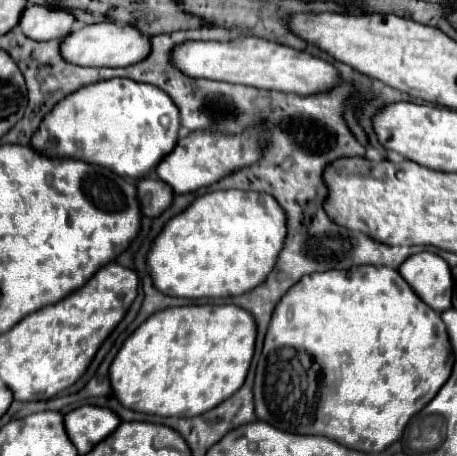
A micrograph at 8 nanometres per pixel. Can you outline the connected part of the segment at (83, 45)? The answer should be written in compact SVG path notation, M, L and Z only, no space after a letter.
M101 22L73 30L67 38L61 40L61 54L67 62L77 66L109 66L123 68L135 62L141 62L151 52L151 42L135 26L119 26L115 22Z

